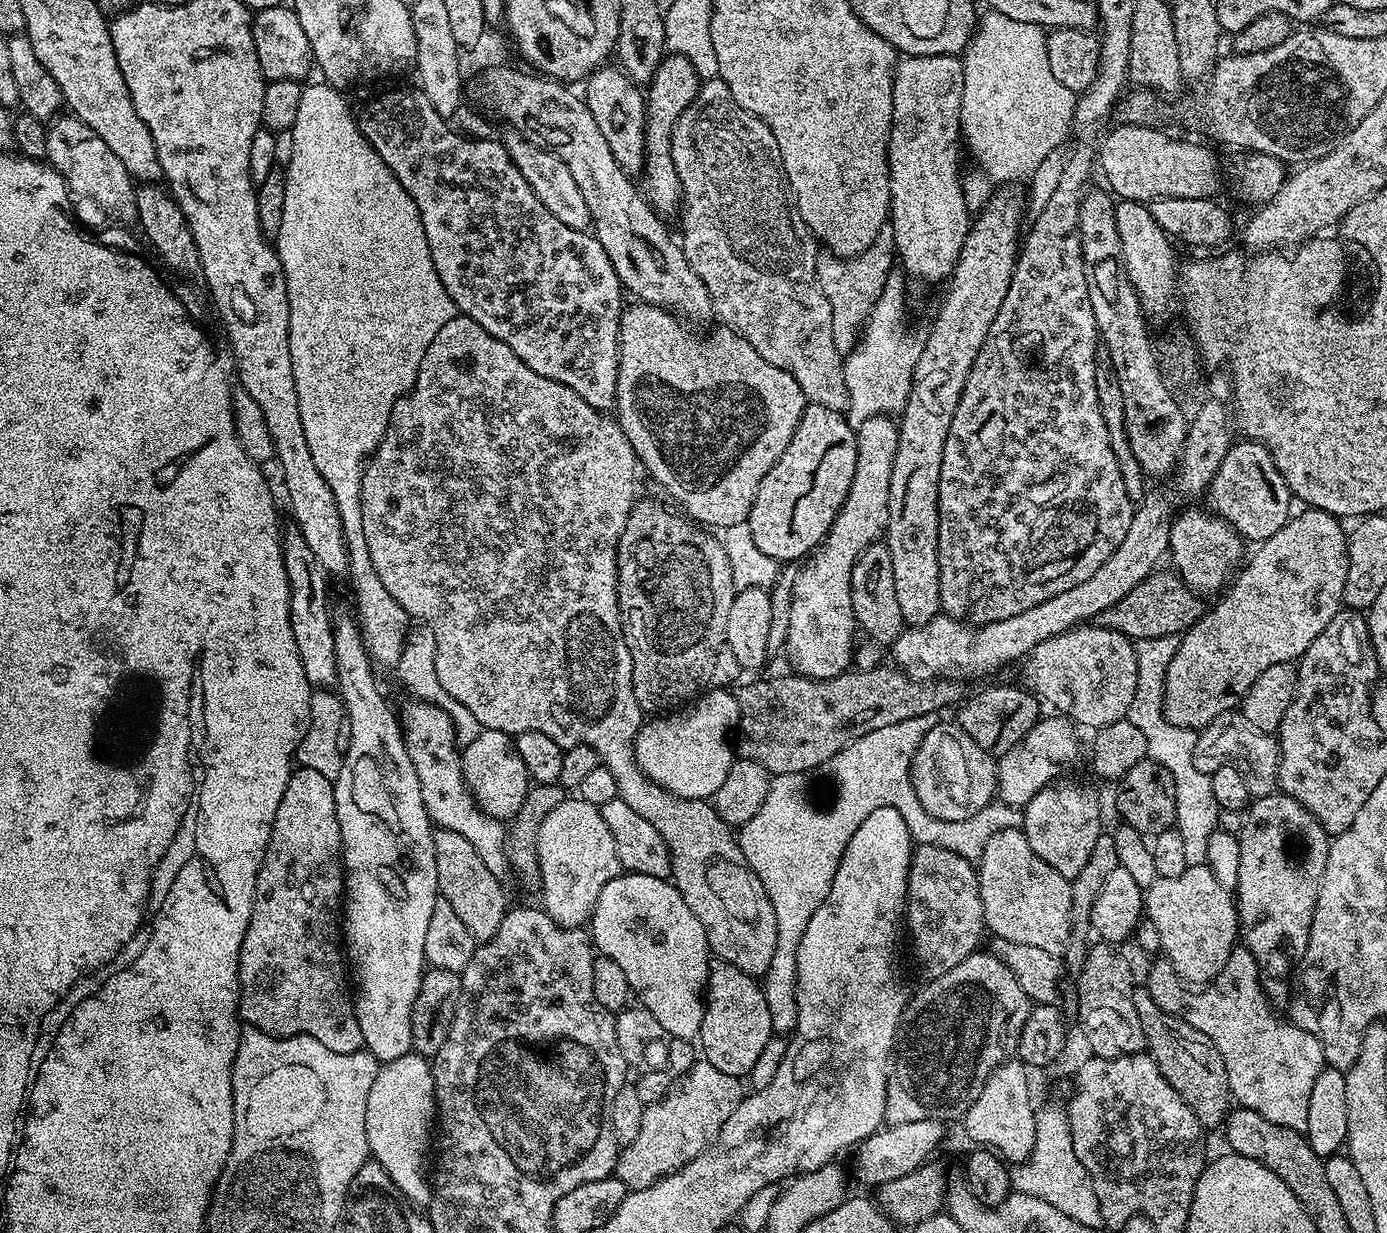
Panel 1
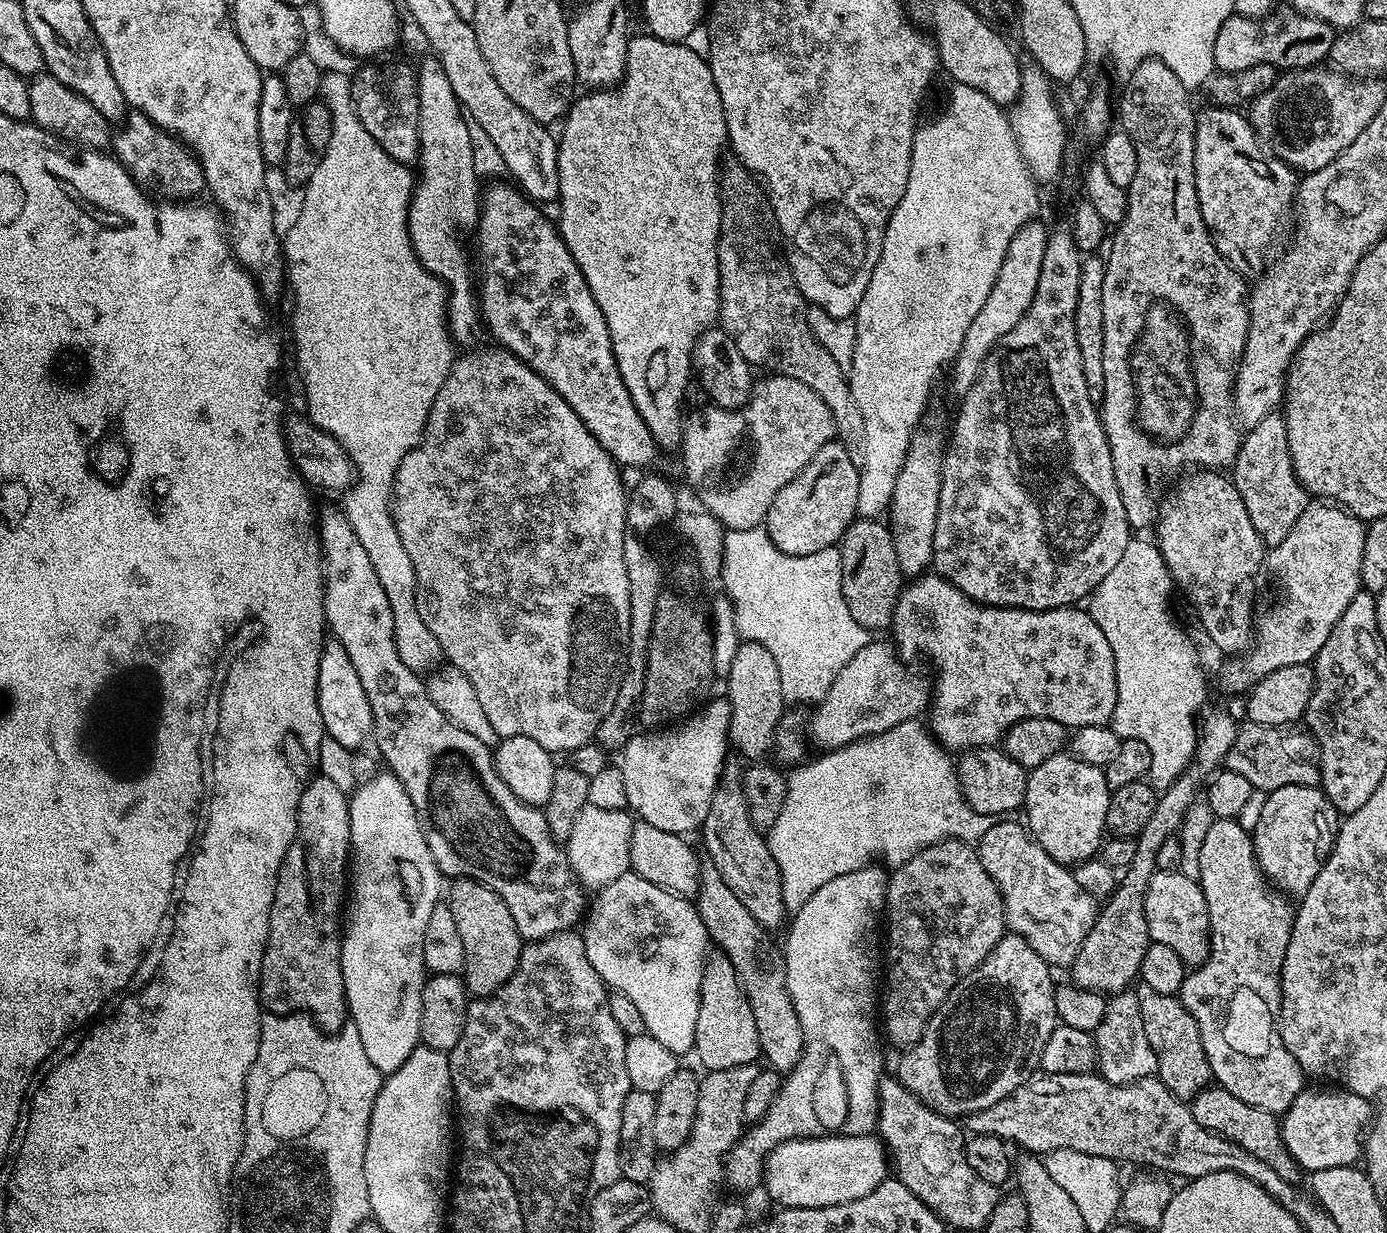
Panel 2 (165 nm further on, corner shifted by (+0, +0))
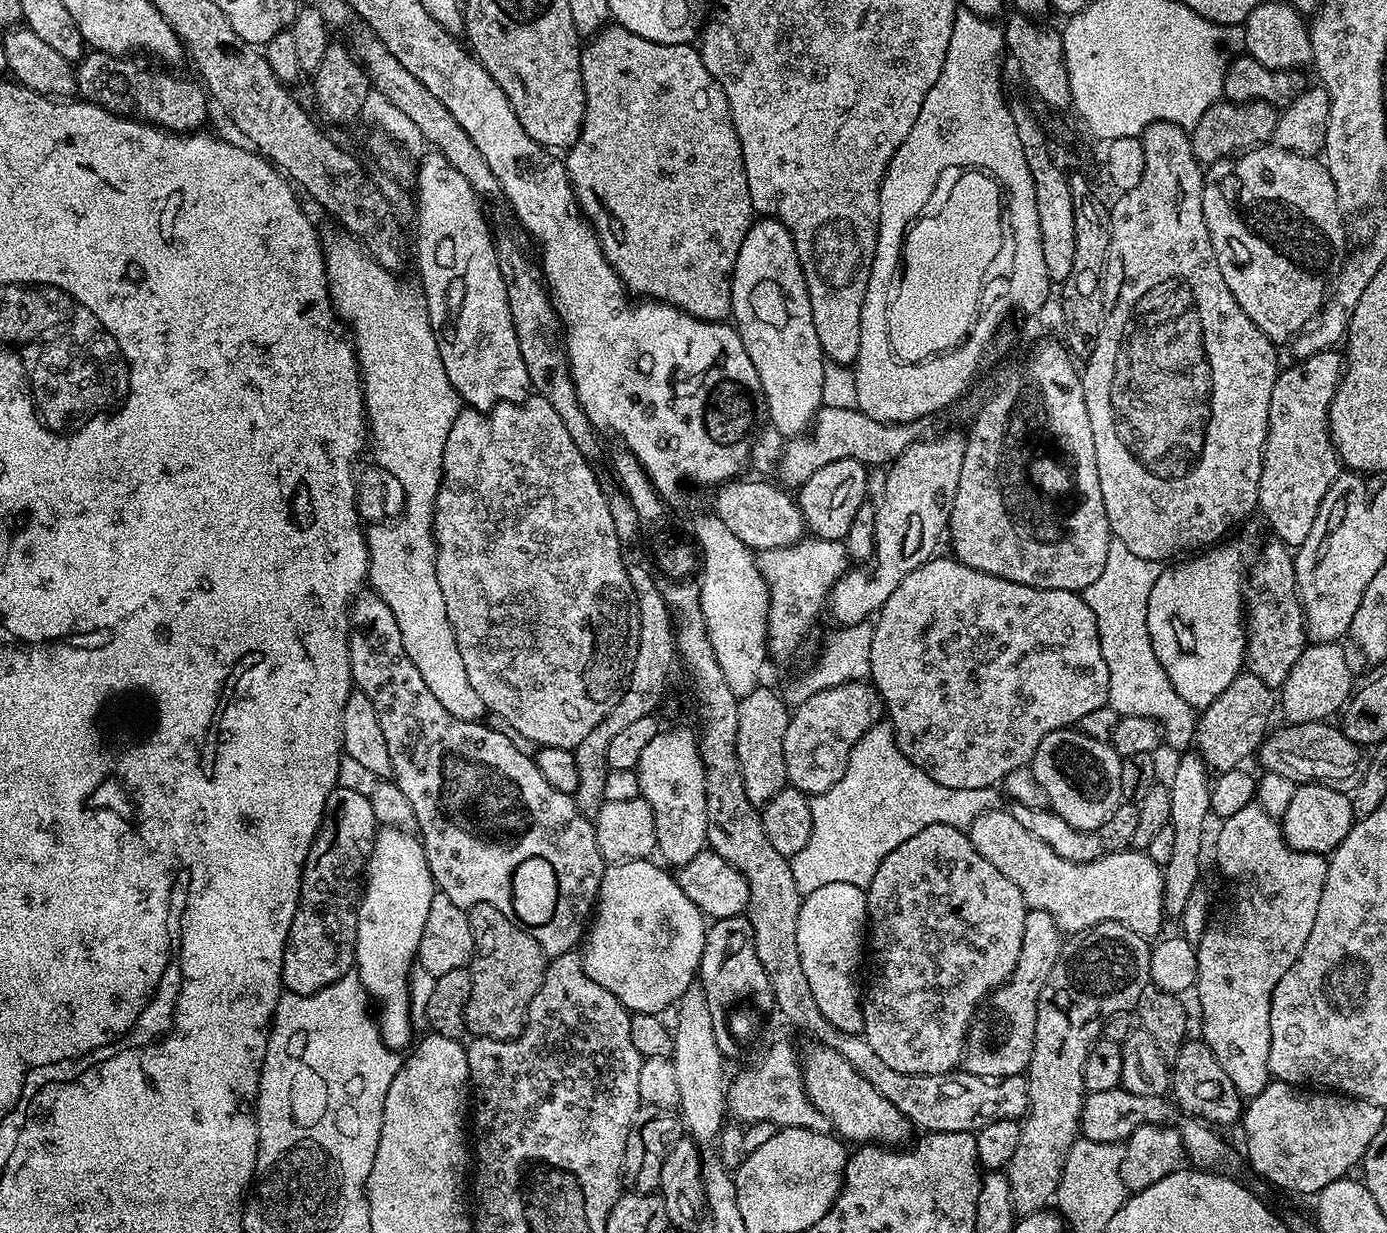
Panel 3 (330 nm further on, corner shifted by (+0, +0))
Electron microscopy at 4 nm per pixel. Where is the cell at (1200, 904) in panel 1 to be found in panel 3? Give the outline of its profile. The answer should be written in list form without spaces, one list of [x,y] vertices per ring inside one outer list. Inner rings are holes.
[[[1008,810],[984,812],[974,818],[966,831],[974,850],[1022,890],[1029,909],[1046,910],[1061,933],[1085,932],[1095,924],[1113,920],[1140,936],[1152,938],[1160,923],[1166,920],[1164,874],[1161,865],[1152,861],[1147,851],[1105,852],[1094,862],[1066,862],[1066,858],[1058,858],[1046,842],[1018,826]]]

